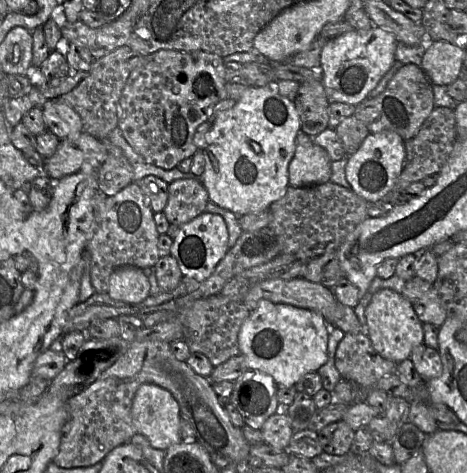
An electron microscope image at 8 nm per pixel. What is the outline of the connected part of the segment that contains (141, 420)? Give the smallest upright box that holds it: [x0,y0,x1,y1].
[131,383,182,451]

